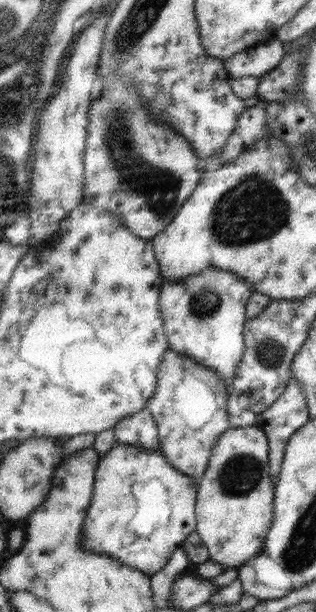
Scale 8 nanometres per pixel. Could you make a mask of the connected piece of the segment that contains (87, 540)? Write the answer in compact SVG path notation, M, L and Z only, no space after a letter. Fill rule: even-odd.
M115 442L111 450L100 456L99 464L97 464L97 470L94 473L93 498L82 524L80 545L84 550L118 560L148 574L151 578L152 574L157 574L170 562L174 552L181 548L184 540L196 530L195 509L198 488L197 479L189 478L188 475L173 469L163 454ZM151 478L153 478L153 534L149 538L137 538L127 530L127 524L135 514L135 500L133 500L131 488L135 482L149 482Z

